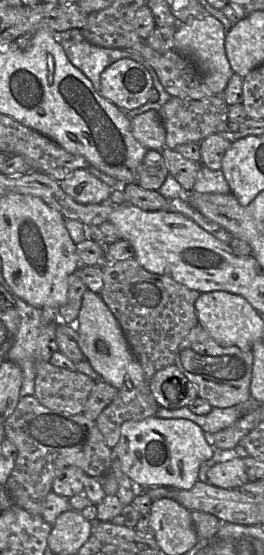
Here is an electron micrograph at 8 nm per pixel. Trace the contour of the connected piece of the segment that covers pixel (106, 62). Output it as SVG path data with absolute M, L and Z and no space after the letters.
M58 38L64 52L77 69L79 69L93 84L96 91L100 93L100 76L101 73L112 63L129 58L143 65L152 77L153 87L158 92L159 98L156 102L148 102L140 108L124 111L130 119L136 115L142 114L149 110L159 111L160 108L168 102L172 96L164 92L164 88L154 70L154 68L139 54L126 51L124 49L108 49L95 46L84 40L70 40Z

